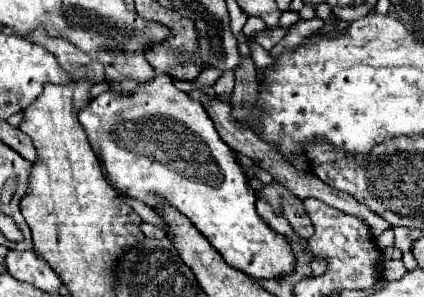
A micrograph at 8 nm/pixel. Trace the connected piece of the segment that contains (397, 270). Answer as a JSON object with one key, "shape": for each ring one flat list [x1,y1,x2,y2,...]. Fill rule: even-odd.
{"shape":[[395,261,395,263,383,263,381,265,381,269,383,269,383,277,385,279,399,279,399,277,403,277,405,275,405,271,407,269,403,269,405,265,401,263,401,261],[391,269,391,271,389,271]]}

